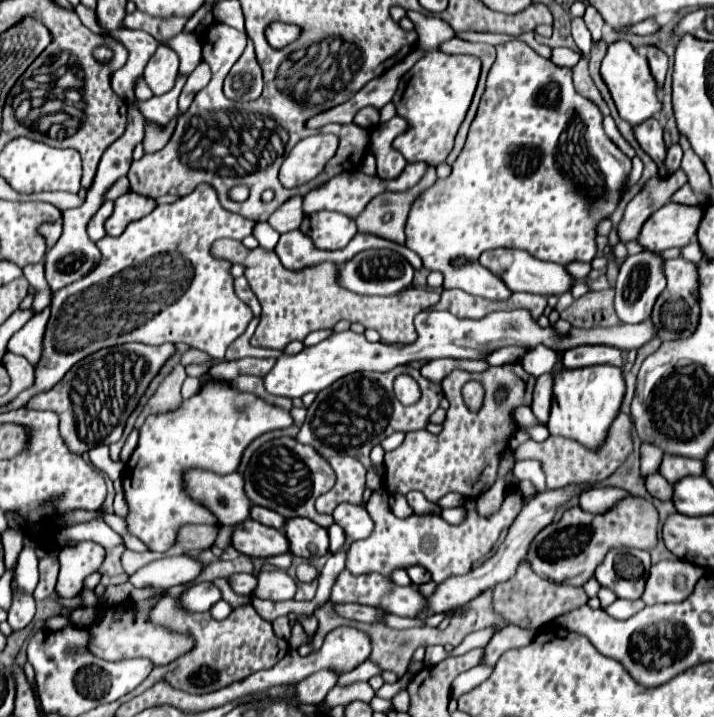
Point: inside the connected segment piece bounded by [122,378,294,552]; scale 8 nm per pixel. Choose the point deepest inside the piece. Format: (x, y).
(210, 430)

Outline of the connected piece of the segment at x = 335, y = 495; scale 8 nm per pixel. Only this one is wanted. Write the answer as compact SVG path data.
M332 456L328 462L338 480L330 492L316 500L316 510L320 514L332 514L334 508L342 502L358 504L362 500L366 480L366 468L352 456Z

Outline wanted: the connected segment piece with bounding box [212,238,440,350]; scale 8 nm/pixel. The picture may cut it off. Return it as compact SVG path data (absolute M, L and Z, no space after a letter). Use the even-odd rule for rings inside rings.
M216 240L212 244L212 256L226 260L230 264L242 264L244 276L256 294L262 316L260 324L250 338L252 346L284 350L292 340L304 340L310 332L322 328L334 328L336 322L360 322L364 328L372 328L382 336L384 344L410 344L416 340L414 316L440 300L440 294L426 288L414 288L412 292L404 292L404 296L362 296L354 294L346 288L340 288L336 280L338 266L332 262L320 262L316 266L308 266L302 270L288 270L280 264L278 256L272 250L262 246L248 250L242 242L236 240Z

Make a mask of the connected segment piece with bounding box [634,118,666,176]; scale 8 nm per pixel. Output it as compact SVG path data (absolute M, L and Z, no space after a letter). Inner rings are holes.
M648 118L642 124L634 126L634 136L640 144L640 148L658 164L658 174L666 174L664 170L664 158L666 158L666 148L664 148L664 140L662 140L662 126L658 124L658 120Z

